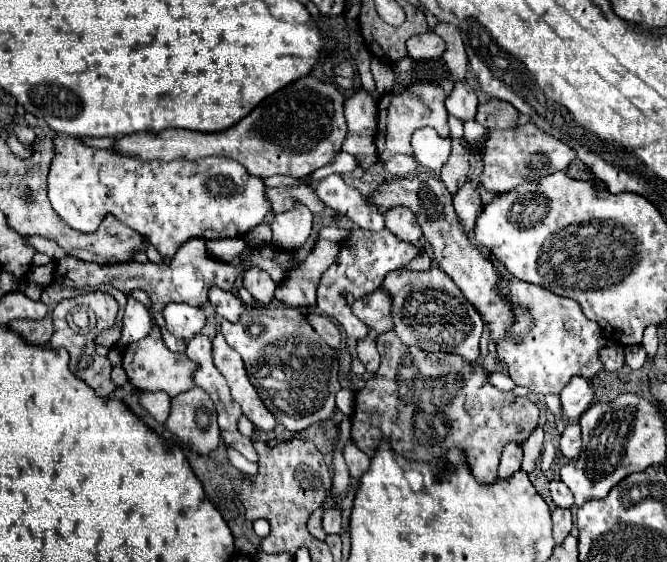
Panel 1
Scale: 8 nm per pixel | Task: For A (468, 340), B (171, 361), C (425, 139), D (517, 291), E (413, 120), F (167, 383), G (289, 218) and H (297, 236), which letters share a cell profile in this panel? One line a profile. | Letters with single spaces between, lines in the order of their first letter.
A
B F
C
D
E
G H

